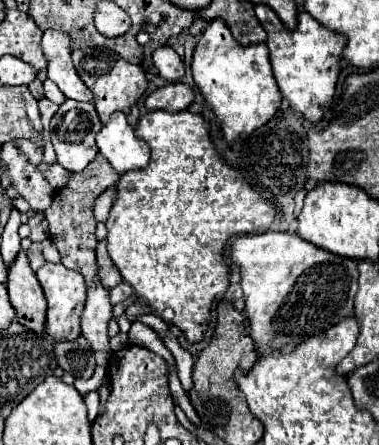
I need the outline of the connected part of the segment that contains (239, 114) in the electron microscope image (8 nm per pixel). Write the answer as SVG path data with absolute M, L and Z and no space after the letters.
M215 19L203 31L191 65L195 83L205 97L207 105L215 111L221 121L221 131L227 141L237 139L243 133L253 133L263 127L281 107L283 95L271 75L269 51L265 43L255 43L243 47L223 23L223 19Z

